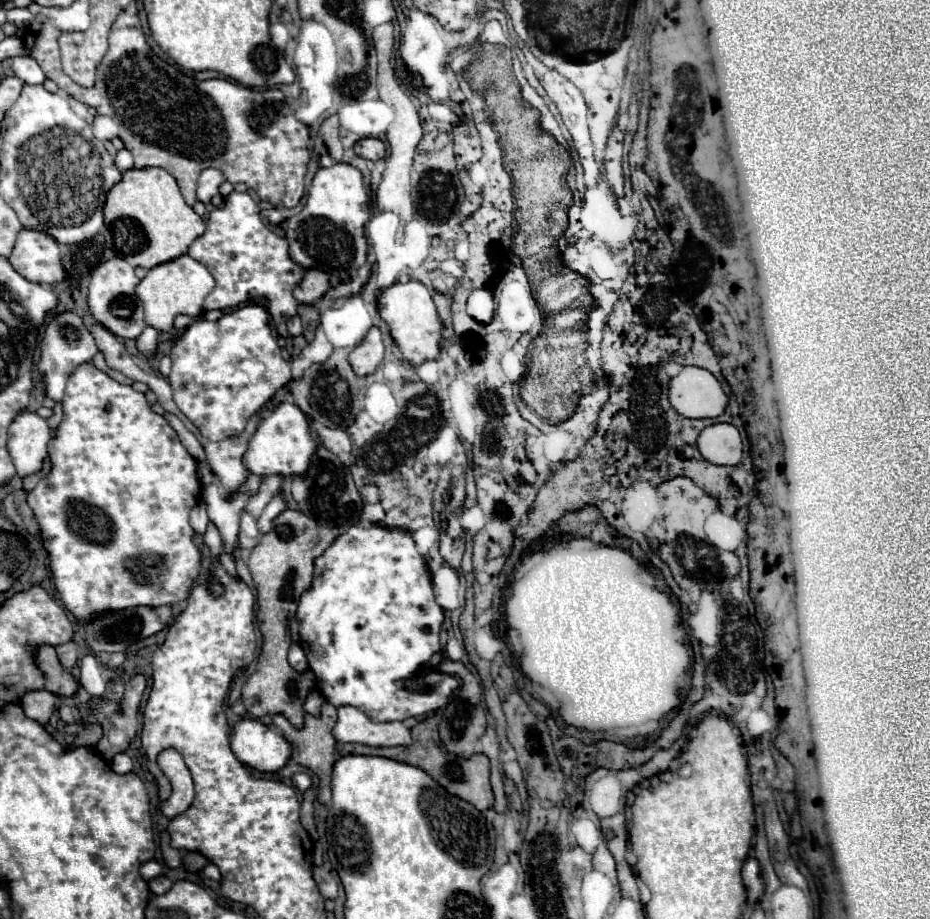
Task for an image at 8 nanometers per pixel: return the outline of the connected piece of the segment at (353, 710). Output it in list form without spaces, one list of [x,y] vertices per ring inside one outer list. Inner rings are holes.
[[[339,707],[337,725],[333,735],[337,741],[363,743],[371,747],[391,747],[391,745],[411,745],[411,733],[401,721],[375,723],[357,707]]]

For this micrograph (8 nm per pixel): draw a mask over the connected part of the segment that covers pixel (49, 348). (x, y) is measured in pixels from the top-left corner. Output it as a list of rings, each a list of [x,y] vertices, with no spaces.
[[[73,311],[49,315],[45,321],[45,333],[43,333],[43,341],[41,341],[41,361],[37,365],[41,379],[45,383],[47,397],[51,397],[55,403],[61,403],[65,383],[67,383],[69,375],[73,373],[73,369],[91,361],[91,357],[95,353],[97,353],[95,339],[79,315],[75,315]]]

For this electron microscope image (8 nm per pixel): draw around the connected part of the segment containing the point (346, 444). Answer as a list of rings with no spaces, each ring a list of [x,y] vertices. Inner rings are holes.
[[[323,427],[319,429],[319,437],[323,441],[323,445],[331,451],[331,453],[341,453],[341,451],[351,451],[351,437],[347,431],[343,429],[329,429]]]

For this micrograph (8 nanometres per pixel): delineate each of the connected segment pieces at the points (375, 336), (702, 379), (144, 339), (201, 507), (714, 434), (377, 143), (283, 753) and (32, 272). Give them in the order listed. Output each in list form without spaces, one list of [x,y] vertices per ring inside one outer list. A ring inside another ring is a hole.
[[[371,327],[367,337],[349,353],[349,363],[357,375],[371,375],[383,361],[383,339],[377,327]]]
[[[683,367],[683,371],[671,379],[669,401],[677,413],[681,413],[683,417],[689,417],[689,419],[719,417],[729,403],[717,377],[713,373],[709,373],[707,369],[701,369],[701,367]]]
[[[147,327],[147,329],[139,335],[139,339],[137,339],[139,351],[151,357],[151,355],[155,353],[155,347],[157,347],[157,343],[159,343],[161,337],[163,337],[161,331],[157,331],[157,329],[153,329],[153,327]]]
[[[199,503],[191,509],[191,525],[195,529],[195,533],[203,535],[207,531],[207,523],[209,523],[209,517],[207,517],[207,507],[205,503]]]
[[[715,423],[701,431],[697,447],[709,463],[715,465],[739,465],[743,455],[743,441],[735,425]]]
[[[367,137],[367,139],[359,139],[355,145],[353,145],[355,153],[363,159],[371,159],[371,161],[377,161],[377,159],[383,159],[385,157],[385,145],[381,139],[373,139],[373,137]]]
[[[241,719],[235,723],[231,749],[241,763],[263,773],[279,771],[291,757],[291,743],[257,719]]]
[[[23,229],[17,235],[9,263],[29,281],[55,285],[63,279],[59,243],[43,231]]]

